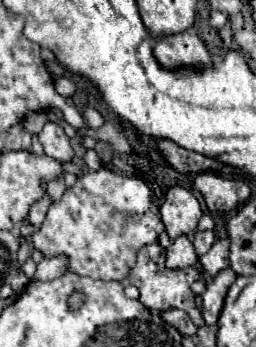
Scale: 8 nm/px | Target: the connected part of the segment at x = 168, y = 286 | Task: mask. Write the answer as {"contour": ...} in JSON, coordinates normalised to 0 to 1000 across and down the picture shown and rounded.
{"contour":[[[586,700],[563,706],[539,723],[539,758],[531,769],[508,781],[508,816],[531,821],[547,833],[547,867],[563,885],[578,885],[586,896],[656,896],[656,890],[711,890],[719,902],[734,902],[734,914],[758,925],[766,942],[797,937],[789,902],[766,885],[766,856],[742,839],[742,821],[781,804],[781,781],[766,769],[727,769],[727,775],[656,775],[641,764],[648,752],[648,718],[625,712],[625,700]]]}

